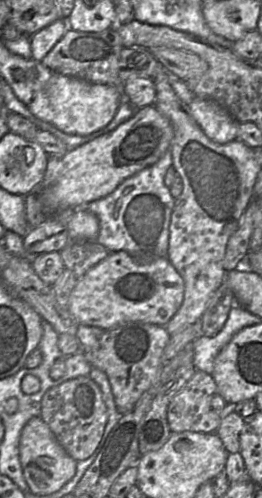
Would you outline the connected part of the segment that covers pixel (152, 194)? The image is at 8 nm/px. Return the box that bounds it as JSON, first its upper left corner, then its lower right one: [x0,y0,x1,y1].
[84,150,175,260]

